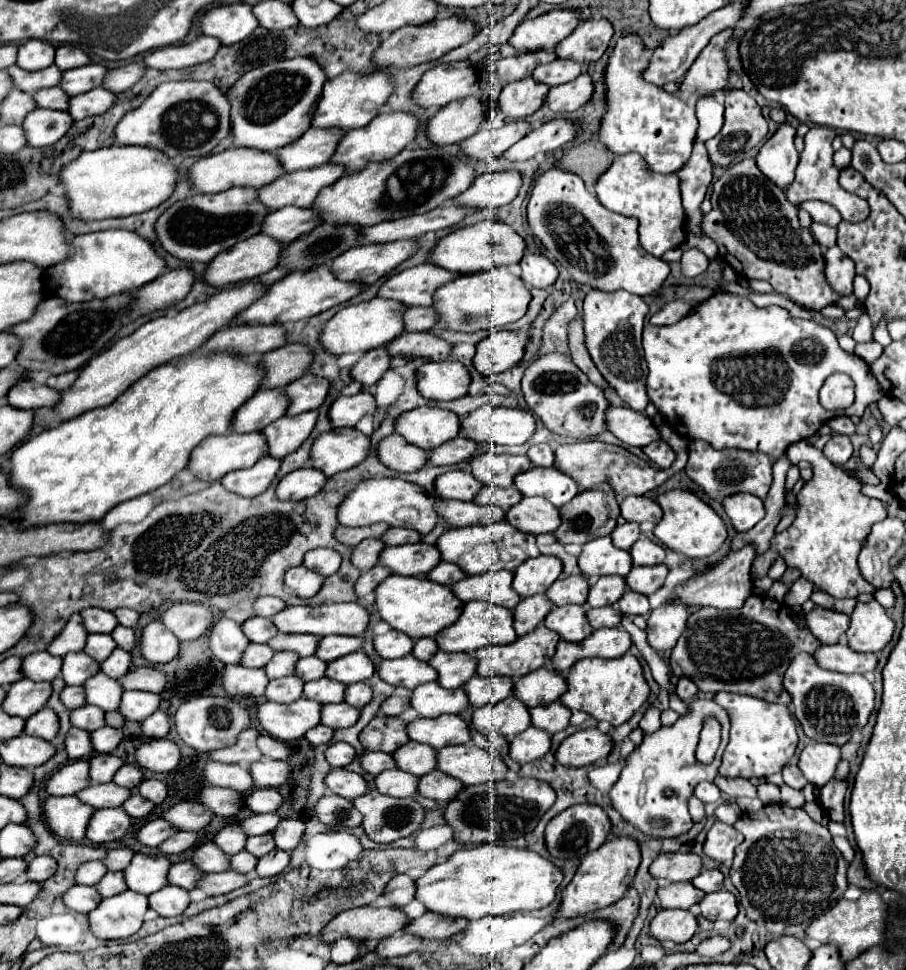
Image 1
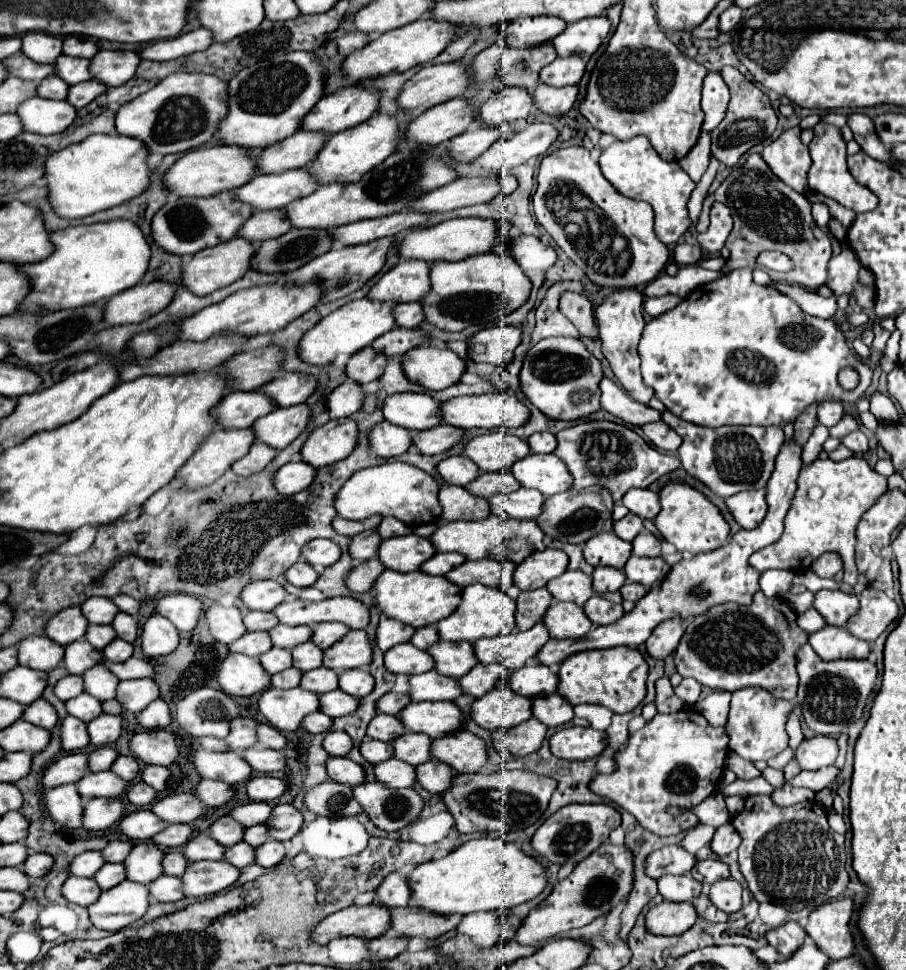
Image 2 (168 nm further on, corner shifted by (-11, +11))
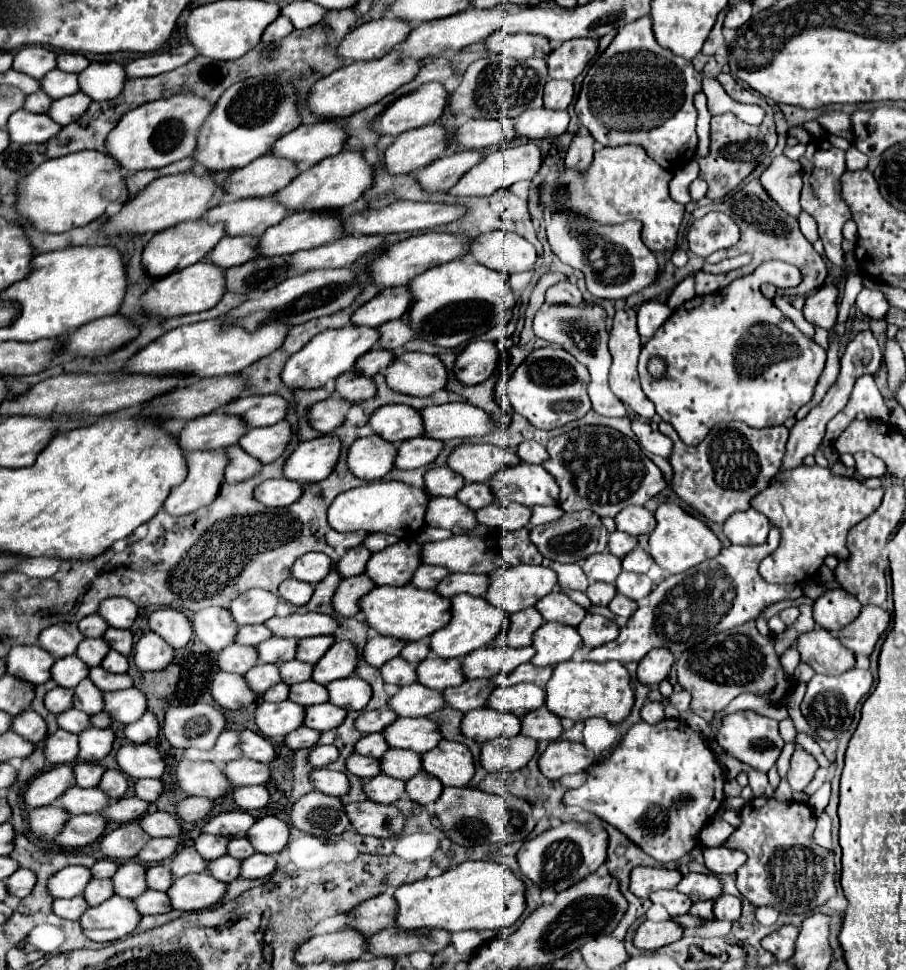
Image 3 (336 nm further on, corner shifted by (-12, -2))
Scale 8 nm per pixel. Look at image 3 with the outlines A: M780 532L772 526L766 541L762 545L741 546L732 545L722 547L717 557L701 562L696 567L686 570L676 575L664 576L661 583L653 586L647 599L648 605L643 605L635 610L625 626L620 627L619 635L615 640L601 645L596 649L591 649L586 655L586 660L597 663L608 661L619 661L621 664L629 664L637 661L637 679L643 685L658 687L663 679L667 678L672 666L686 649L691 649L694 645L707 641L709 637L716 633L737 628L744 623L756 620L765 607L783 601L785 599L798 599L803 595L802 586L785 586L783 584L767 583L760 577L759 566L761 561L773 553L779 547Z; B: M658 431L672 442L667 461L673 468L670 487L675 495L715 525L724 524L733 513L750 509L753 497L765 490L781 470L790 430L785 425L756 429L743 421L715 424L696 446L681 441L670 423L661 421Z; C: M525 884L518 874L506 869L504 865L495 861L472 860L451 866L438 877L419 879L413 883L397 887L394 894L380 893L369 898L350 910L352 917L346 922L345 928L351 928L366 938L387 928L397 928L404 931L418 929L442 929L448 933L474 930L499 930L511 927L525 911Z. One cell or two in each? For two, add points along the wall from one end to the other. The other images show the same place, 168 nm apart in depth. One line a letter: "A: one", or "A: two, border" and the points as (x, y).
A: two, border (677, 658), (665, 646), (661, 646), (651, 649), (638, 662)
B: one
C: two, border (393, 894), (392, 896), (396, 903), (393, 922), (395, 926)

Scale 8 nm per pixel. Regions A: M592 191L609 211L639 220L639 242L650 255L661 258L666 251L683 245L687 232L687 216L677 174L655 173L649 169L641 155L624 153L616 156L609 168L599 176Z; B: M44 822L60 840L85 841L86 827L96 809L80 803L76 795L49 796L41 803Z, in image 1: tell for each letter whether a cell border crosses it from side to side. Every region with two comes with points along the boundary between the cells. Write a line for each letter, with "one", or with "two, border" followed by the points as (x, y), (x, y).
A: one
B: one

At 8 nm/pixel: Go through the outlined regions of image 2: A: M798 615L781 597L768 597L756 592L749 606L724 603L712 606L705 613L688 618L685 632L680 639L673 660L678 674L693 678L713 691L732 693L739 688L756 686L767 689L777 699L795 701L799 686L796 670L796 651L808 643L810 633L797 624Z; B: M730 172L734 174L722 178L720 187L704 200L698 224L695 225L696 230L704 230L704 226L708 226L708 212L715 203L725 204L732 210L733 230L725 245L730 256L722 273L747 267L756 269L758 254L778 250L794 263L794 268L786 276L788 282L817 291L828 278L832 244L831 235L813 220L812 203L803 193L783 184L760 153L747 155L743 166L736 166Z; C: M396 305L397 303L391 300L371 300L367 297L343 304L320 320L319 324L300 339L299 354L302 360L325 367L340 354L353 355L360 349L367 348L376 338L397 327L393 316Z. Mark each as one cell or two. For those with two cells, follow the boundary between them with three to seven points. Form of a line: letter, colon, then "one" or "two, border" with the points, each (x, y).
A: one
B: one
C: one

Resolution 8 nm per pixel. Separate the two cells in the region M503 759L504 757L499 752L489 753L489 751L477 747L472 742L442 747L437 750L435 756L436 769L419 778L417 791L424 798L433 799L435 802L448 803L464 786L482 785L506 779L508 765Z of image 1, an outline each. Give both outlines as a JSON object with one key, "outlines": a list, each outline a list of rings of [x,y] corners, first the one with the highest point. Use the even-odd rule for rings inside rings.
{"outlines":[[[[472,742],[442,747],[437,750],[435,756],[436,769],[450,775],[450,778],[458,779],[458,782],[461,782],[464,786],[482,785],[506,779],[508,765],[503,759],[504,757],[499,752],[489,753],[489,751],[477,747]]],[[[433,769],[419,778],[417,791],[424,798],[448,803],[454,799],[462,787],[464,785],[458,782],[458,779],[450,778],[450,775],[446,775],[443,771]]]]}

